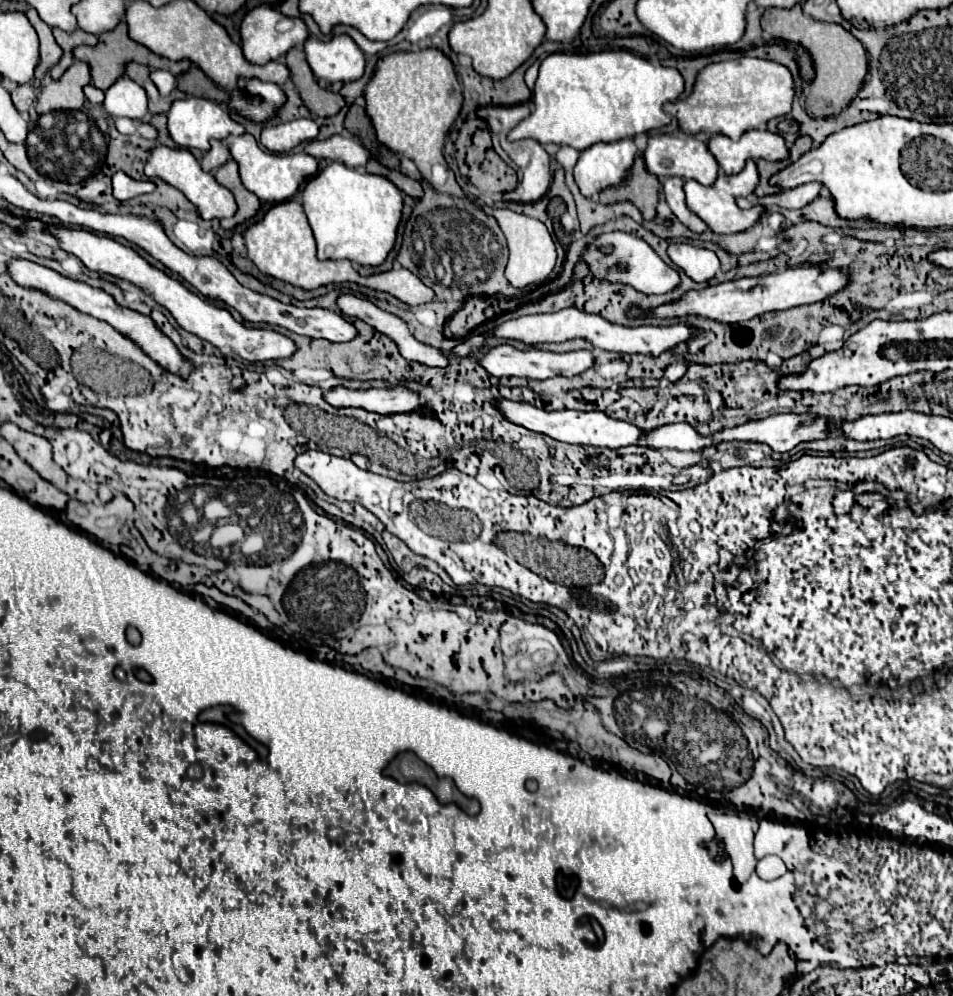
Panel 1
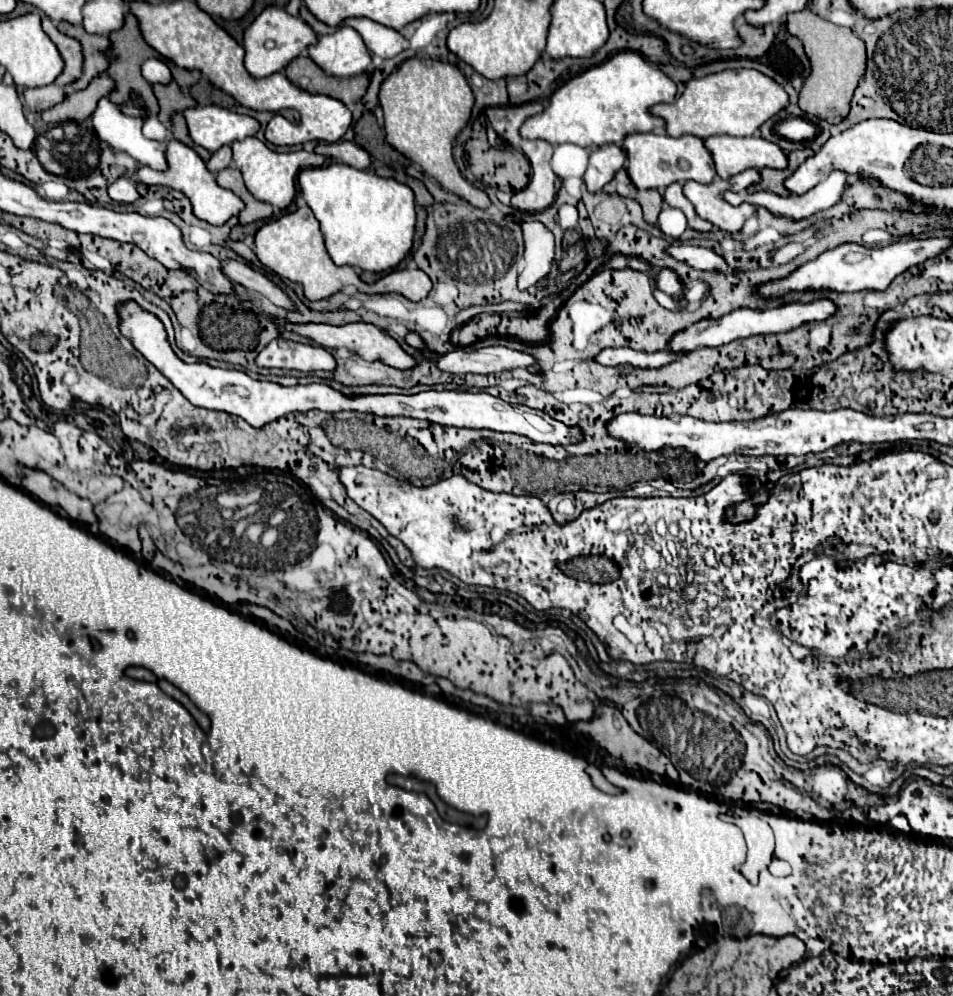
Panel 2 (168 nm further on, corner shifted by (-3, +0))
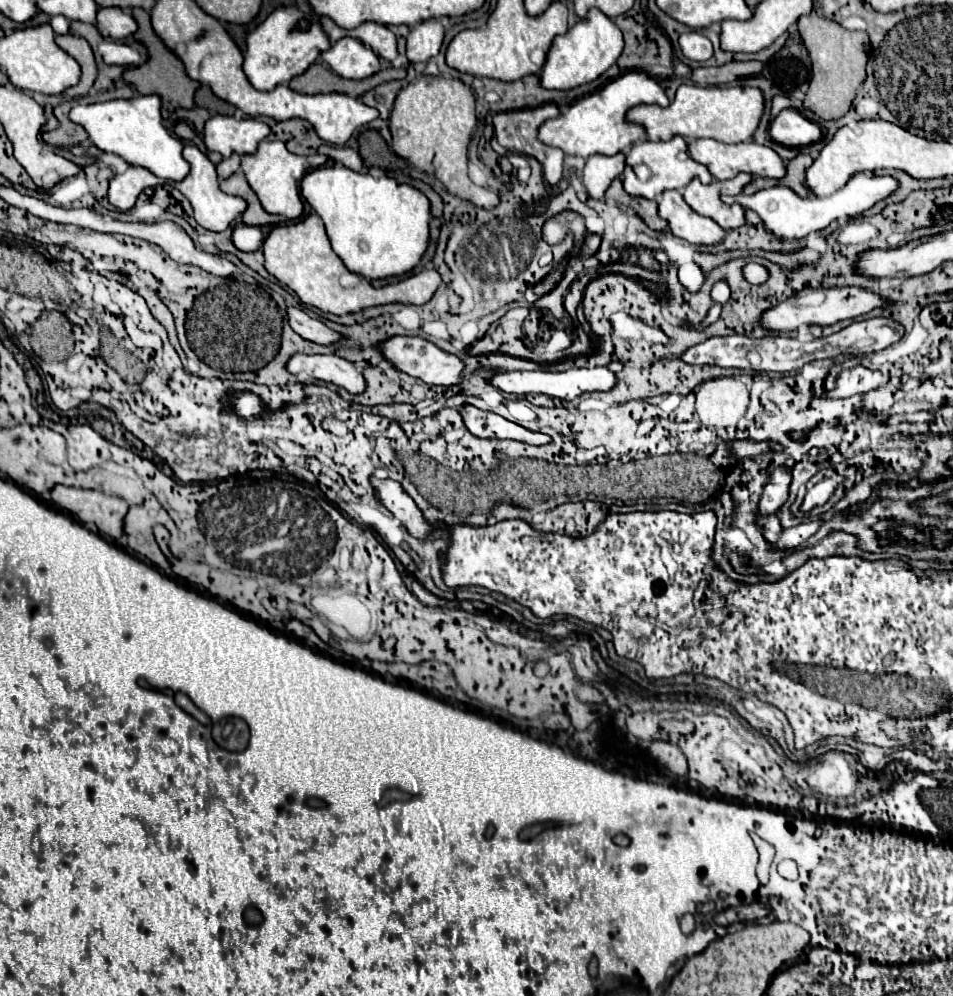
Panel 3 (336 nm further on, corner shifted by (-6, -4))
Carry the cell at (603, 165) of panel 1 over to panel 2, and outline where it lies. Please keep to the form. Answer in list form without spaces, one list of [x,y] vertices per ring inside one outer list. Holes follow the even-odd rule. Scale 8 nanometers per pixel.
[[[616,144],[598,146],[590,152],[590,162],[584,172],[584,182],[590,192],[600,192],[616,174],[616,170],[624,168],[626,152]]]

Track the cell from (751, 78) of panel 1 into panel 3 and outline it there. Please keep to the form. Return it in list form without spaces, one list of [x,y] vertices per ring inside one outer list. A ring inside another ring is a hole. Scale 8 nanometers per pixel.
[[[681,84],[673,102],[667,108],[661,106],[633,106],[627,112],[627,120],[641,124],[649,140],[671,140],[673,136],[691,138],[713,138],[719,142],[747,142],[759,126],[763,114],[763,94],[757,88],[717,88],[717,86],[689,86]]]

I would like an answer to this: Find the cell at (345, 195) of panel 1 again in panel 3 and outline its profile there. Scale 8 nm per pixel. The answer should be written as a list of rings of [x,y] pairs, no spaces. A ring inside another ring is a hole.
[[[345,166],[341,168],[315,168],[307,172],[301,180],[301,194],[311,204],[311,208],[323,218],[327,236],[333,250],[345,262],[345,266],[369,280],[391,278],[411,272],[429,246],[429,222],[431,222],[431,204],[423,192],[409,184],[399,184],[389,176],[373,178],[371,174],[353,172]]]

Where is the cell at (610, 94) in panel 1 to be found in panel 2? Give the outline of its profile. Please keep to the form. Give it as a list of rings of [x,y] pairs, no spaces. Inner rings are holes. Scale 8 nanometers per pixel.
[[[622,50],[616,52],[614,56],[610,56],[608,60],[604,60],[598,66],[592,66],[576,76],[572,76],[570,80],[566,80],[564,84],[560,84],[552,96],[550,96],[550,104],[536,116],[528,118],[522,128],[520,128],[520,136],[522,138],[540,138],[546,140],[550,144],[564,144],[564,142],[572,142],[578,144],[582,148],[590,148],[590,146],[602,146],[602,144],[622,144],[622,140],[628,134],[634,132],[652,132],[654,128],[662,128],[666,122],[658,116],[652,114],[652,106],[660,104],[660,102],[672,102],[676,98],[676,84],[672,78],[668,78],[660,68],[646,62],[638,52],[630,52],[630,50]]]

